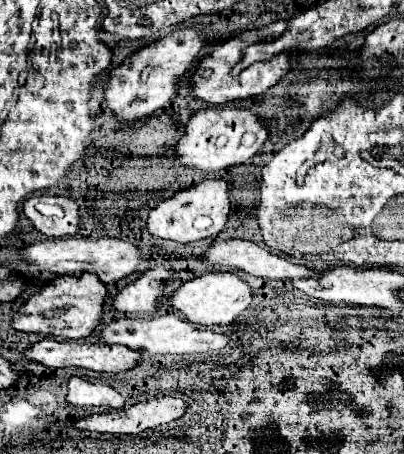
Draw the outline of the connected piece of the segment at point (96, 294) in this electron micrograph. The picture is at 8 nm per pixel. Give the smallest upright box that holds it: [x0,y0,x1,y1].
[12,273,108,339]

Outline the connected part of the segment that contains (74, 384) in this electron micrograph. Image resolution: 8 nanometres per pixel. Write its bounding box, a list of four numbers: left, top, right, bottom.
[68,377,124,409]

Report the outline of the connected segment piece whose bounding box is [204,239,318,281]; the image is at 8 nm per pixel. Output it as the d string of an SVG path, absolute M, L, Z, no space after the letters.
M242 239L216 241L216 243L212 245L212 249L208 249L208 251L204 253L204 261L206 261L206 267L208 267L210 271L218 271L218 269L226 269L226 271L242 269L242 271L246 271L246 273L250 273L250 275L264 277L264 279L290 279L290 281L292 281L292 279L318 277L318 271L314 271L314 269L310 269L310 267L304 267L304 265L288 263L286 257L262 249L262 247L256 245L254 241L242 241Z

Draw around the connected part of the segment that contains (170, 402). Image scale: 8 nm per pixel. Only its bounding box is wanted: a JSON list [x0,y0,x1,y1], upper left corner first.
[78,397,188,435]

